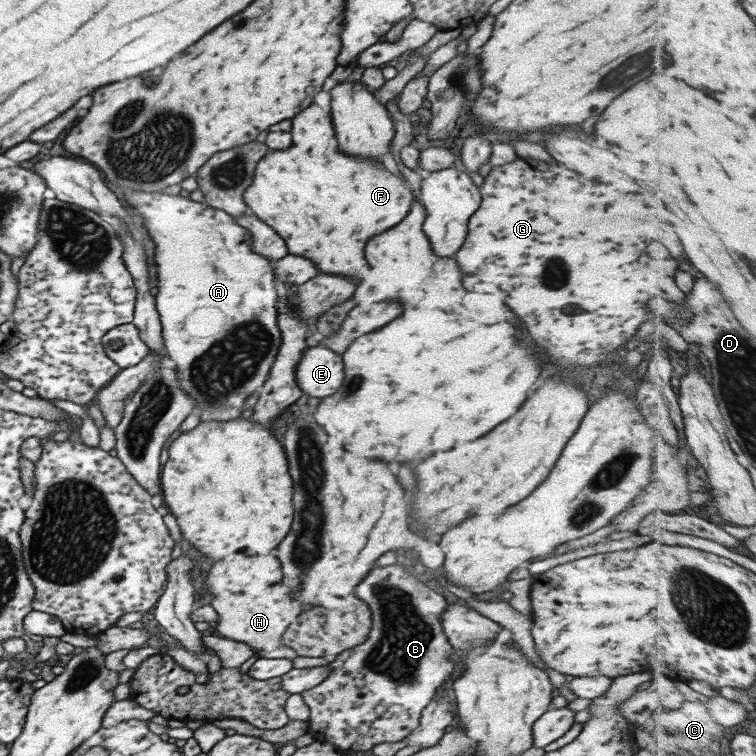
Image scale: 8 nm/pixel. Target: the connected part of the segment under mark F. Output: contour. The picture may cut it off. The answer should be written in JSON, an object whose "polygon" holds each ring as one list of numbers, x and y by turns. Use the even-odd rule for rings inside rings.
{"polygon":[[309,144,309,152,302,152,296,146,274,150,258,161,254,176,244,191,244,202,250,212,286,240,289,253,310,258,320,272,342,274,356,280,362,280,370,270,364,260,366,238,396,226,416,200,404,185,406,179,387,170,384,163,356,156,352,158,350,154,342,154,338,146,334,148,330,144]]}

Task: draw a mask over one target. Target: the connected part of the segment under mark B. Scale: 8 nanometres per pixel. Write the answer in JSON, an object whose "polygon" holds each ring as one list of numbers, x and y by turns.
{"polygon":[[401,558,392,566,374,567,355,586,357,597,370,607,371,630,366,642,341,652,328,664,331,671,326,679,301,693,310,709,308,730,316,740,361,754,369,753,375,744,381,742,400,742,418,728,422,711,432,702,437,688,444,687,456,672,455,649,445,636,441,623,448,603,433,584,424,584,414,577,413,571,416,574,419,570,420,567,414,567]]}

